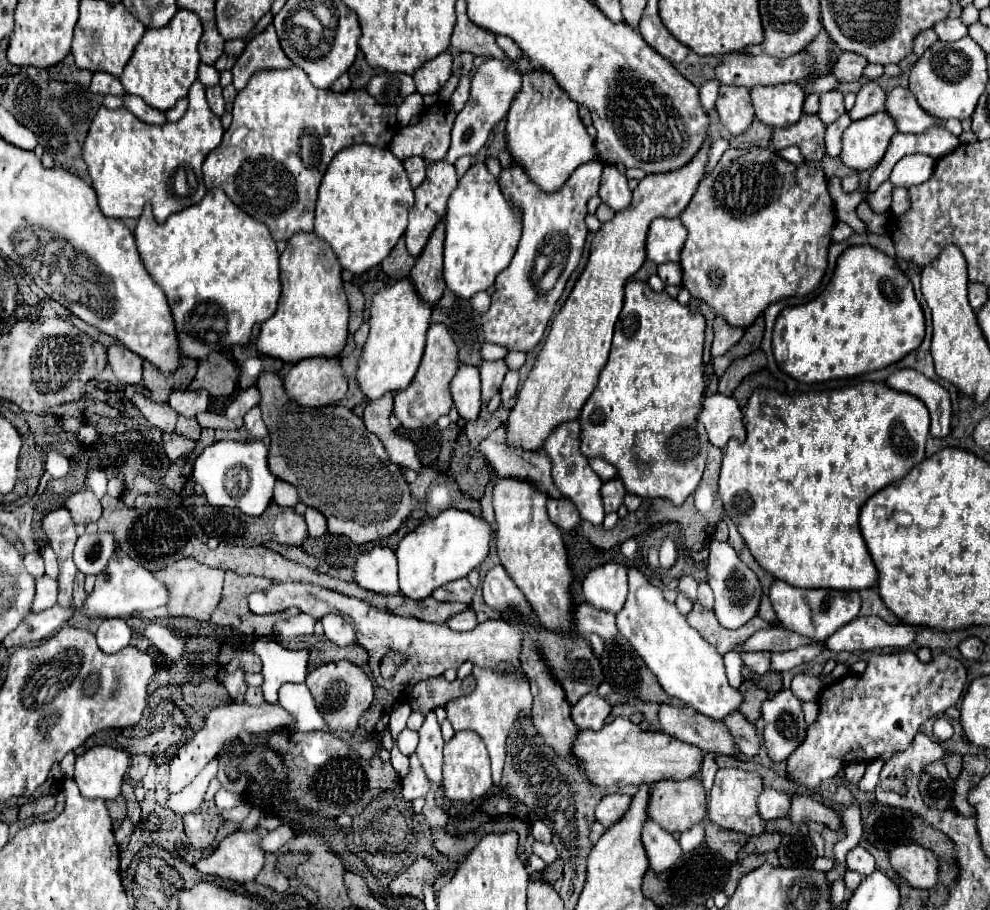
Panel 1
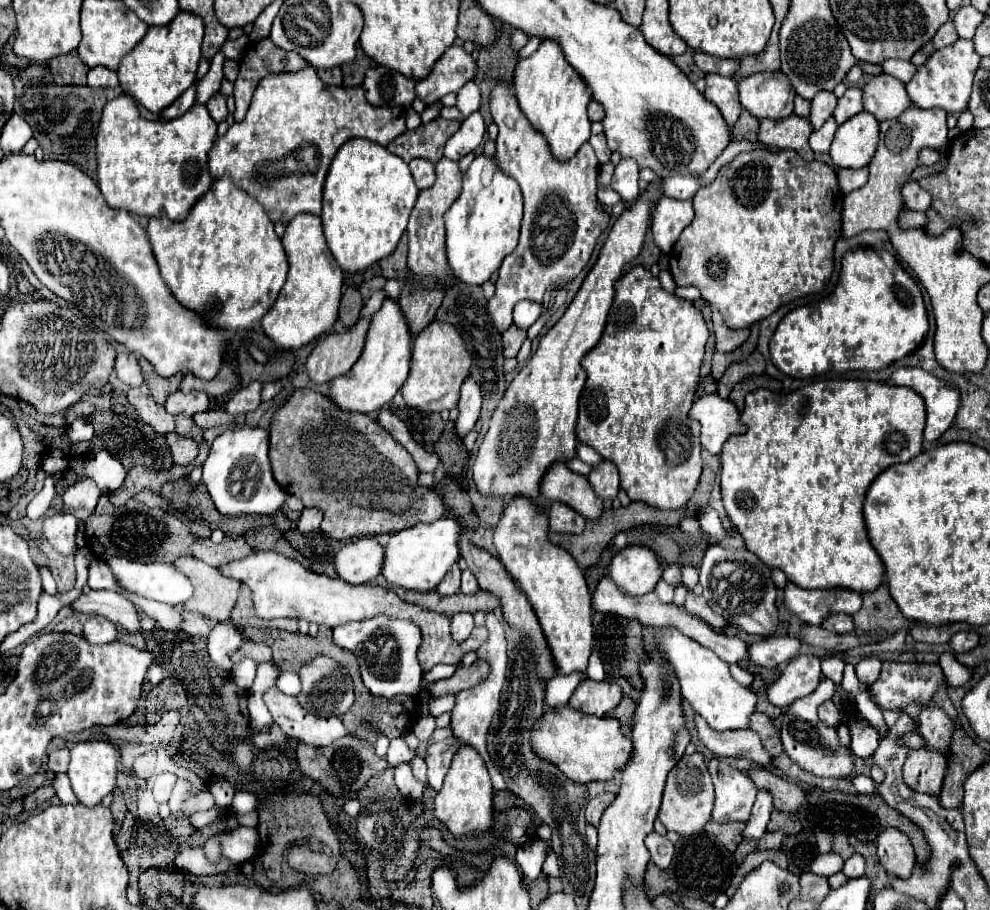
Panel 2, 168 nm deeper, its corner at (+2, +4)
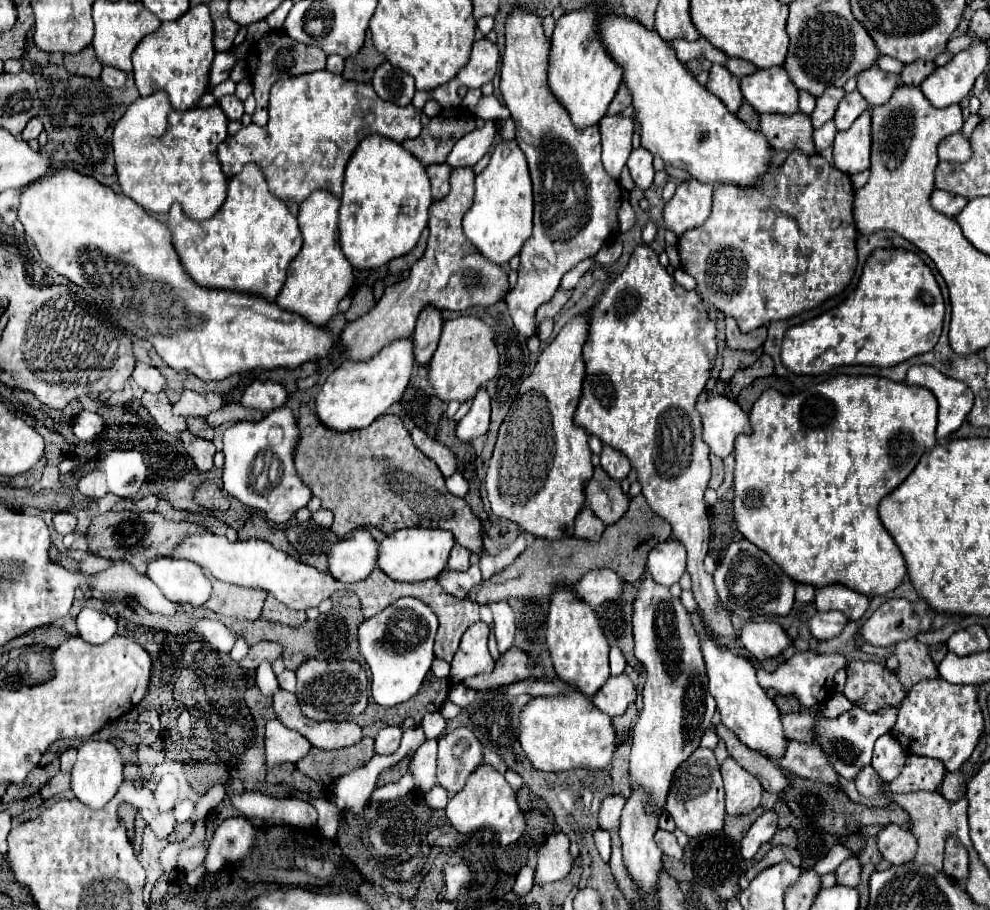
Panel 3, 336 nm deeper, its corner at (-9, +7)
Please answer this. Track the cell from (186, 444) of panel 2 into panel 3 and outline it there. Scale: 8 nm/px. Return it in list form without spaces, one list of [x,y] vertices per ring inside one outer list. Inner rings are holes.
[[[189,431],[181,433],[181,441],[185,445],[185,451],[191,455],[191,459],[195,461],[197,469],[201,471],[211,471],[213,469],[213,455],[215,455],[215,445],[207,439],[195,437]]]

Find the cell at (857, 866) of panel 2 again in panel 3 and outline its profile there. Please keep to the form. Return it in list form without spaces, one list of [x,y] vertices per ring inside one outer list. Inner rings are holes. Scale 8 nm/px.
[[[851,857],[847,861],[843,861],[837,869],[835,869],[835,877],[837,877],[837,885],[845,885],[845,887],[857,887],[859,883],[859,859]]]

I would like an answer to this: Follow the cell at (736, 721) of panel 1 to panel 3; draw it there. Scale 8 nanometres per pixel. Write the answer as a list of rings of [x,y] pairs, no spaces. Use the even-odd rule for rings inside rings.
[[[801,711],[801,713],[789,713],[783,715],[783,731],[787,739],[793,741],[813,741],[813,725],[815,725],[815,713],[813,711]]]

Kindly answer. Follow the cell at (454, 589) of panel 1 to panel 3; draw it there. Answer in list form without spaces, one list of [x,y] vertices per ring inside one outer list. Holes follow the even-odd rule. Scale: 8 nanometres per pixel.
[[[455,545],[451,549],[451,557],[449,557],[449,567],[455,571],[467,571],[469,569],[469,557],[471,551],[465,549],[463,545]]]

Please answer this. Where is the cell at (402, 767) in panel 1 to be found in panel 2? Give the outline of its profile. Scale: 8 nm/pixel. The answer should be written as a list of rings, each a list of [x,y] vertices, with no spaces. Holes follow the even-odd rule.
[[[398,764],[398,766],[394,766],[394,780],[396,780],[398,790],[400,790],[404,796],[408,796],[408,798],[412,798],[412,800],[422,798],[426,786],[414,780],[412,770],[410,770],[408,764]]]

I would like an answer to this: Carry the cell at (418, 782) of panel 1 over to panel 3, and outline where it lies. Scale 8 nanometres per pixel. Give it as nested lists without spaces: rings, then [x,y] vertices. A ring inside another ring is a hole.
[[[427,739],[415,753],[411,763],[411,773],[415,785],[435,785],[437,766],[437,740]]]

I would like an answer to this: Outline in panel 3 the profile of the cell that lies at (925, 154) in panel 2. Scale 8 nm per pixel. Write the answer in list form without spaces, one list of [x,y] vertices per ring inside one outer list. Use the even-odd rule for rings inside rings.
[[[953,133],[951,137],[945,137],[939,143],[939,159],[941,161],[967,161],[971,157],[973,149],[969,147],[969,141],[961,133]]]

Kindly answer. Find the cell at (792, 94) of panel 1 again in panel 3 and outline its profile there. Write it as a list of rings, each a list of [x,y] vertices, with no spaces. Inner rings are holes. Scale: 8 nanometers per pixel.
[[[783,67],[757,69],[739,81],[743,99],[757,113],[797,113],[797,89]]]

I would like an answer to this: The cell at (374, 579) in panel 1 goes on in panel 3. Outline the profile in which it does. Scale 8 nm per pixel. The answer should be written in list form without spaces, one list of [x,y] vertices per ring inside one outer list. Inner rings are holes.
[[[367,529],[337,541],[329,551],[329,573],[343,583],[357,583],[377,567],[377,541]]]

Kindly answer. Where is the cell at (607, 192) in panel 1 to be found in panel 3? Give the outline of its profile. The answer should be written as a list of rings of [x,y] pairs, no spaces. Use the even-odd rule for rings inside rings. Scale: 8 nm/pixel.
[[[643,147],[633,149],[627,159],[627,167],[629,167],[629,173],[639,189],[645,191],[651,187],[655,169],[653,169],[653,155],[647,149],[643,149]]]

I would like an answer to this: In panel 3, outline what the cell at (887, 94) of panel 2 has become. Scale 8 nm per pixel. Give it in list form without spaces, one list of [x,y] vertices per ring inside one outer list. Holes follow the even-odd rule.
[[[871,65],[869,69],[863,69],[863,73],[857,75],[857,89],[869,105],[887,103],[899,83],[899,75],[885,73],[877,65]]]

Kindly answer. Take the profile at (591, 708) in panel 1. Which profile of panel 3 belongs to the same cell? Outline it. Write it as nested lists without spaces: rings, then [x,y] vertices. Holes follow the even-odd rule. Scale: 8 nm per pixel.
[[[623,673],[617,677],[609,677],[607,683],[599,689],[599,693],[591,699],[603,713],[609,717],[623,715],[627,705],[631,705],[637,697],[633,681]]]

